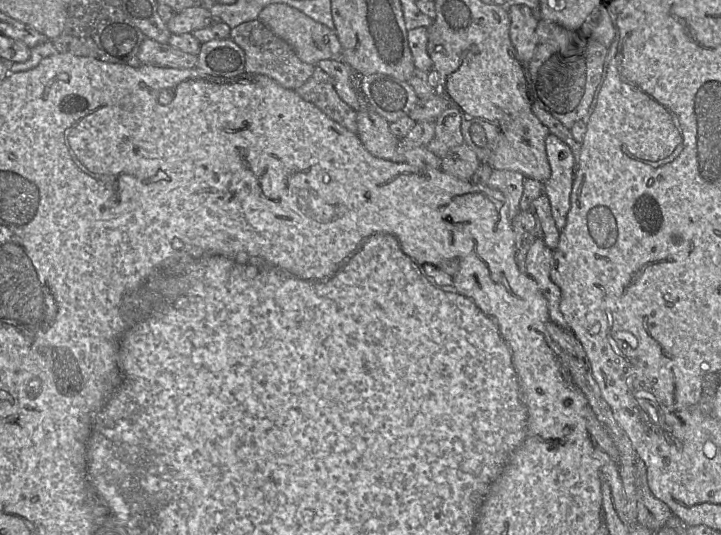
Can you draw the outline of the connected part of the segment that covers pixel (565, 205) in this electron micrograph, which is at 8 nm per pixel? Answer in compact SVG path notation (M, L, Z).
M555 135L545 140L547 159L551 175L544 182L543 193L548 197L557 229L561 232L570 209L570 195L575 174L575 159L568 145Z

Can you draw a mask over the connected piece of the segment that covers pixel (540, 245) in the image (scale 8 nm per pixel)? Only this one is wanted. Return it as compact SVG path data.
M539 237L526 255L525 272L539 286L548 304L549 319L561 328L568 328L561 312L561 290L551 279L553 252Z

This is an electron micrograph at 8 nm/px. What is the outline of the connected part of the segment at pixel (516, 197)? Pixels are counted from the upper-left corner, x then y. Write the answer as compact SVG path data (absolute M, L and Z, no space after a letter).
M493 169L487 182L487 186L499 190L507 199L511 224L512 219L521 211L520 199L525 178L520 172Z

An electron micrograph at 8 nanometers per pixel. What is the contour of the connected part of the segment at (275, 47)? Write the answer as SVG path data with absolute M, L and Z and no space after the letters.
M258 19L244 22L231 29L230 39L245 53L245 73L267 76L286 89L299 88L315 70L314 65L302 62L285 41L276 36Z

